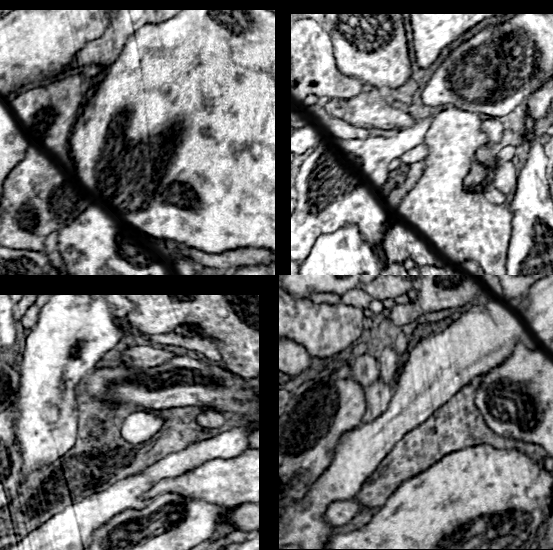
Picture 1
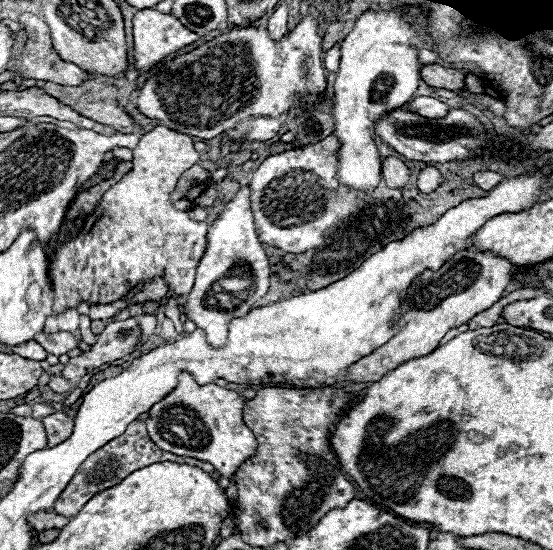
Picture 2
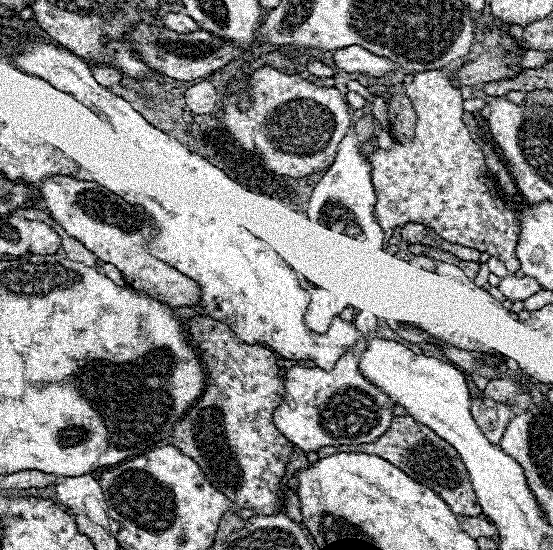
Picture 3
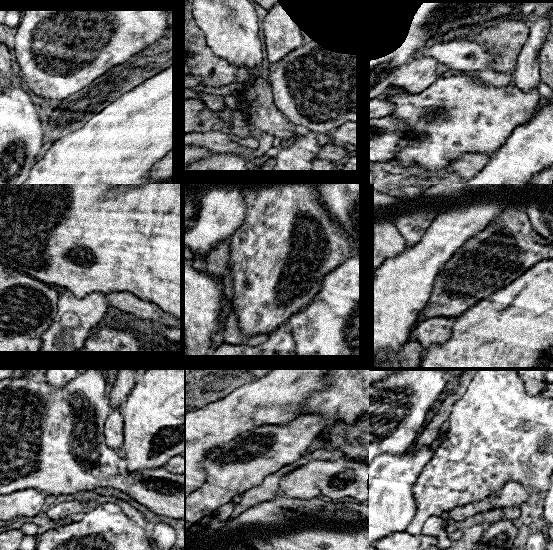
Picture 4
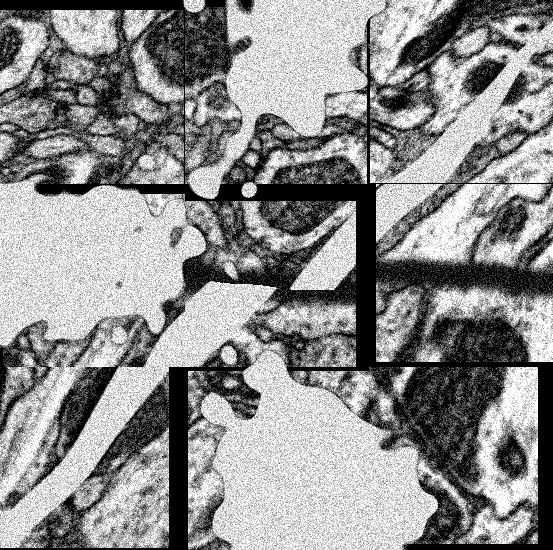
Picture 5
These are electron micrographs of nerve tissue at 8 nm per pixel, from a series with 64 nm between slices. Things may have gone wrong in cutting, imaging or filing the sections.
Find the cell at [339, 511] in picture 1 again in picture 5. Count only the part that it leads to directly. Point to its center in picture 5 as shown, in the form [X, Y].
[89, 491]

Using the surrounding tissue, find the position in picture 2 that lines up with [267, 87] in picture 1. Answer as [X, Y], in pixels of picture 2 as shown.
[537, 403]

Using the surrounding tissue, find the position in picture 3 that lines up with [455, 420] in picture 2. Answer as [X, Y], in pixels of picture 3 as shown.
[88, 363]

